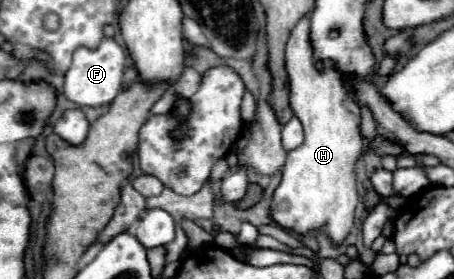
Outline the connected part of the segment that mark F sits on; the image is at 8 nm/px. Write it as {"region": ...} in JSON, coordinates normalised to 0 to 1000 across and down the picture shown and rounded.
{"region":[[[229,133],[220,168],[207,183],[189,168],[167,176],[159,204],[159,233],[141,269],[145,355],[176,384],[225,384],[247,369],[247,355],[264,333],[264,312],[269,312],[273,226],[278,226],[273,176],[251,140],[238,140],[238,133]]]}

